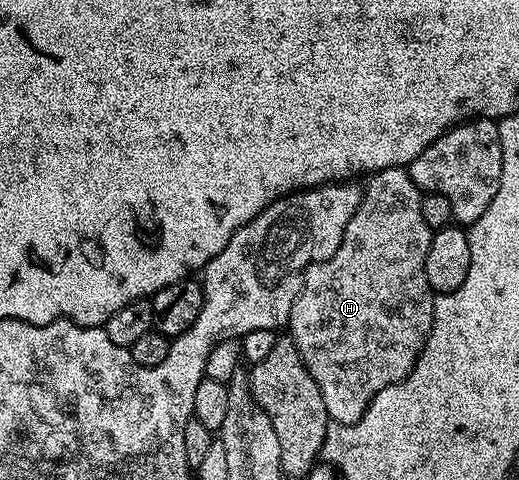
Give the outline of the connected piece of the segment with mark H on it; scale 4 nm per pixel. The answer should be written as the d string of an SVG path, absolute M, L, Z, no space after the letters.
M386 168L374 173L371 180L363 188L363 200L359 203L359 208L349 218L349 222L343 227L343 237L341 246L327 260L320 260L310 264L303 274L303 285L297 294L297 298L291 307L291 317L287 319L286 327L291 328L289 338L297 346L301 354L303 364L309 370L313 382L317 382L317 390L321 390L321 399L325 402L328 421L335 424L352 424L365 414L369 402L385 390L385 386L393 386L401 382L413 370L417 358L423 352L425 342L429 338L429 330L433 326L433 310L435 309L435 296L431 291L429 282L425 278L425 254L429 250L433 232L428 228L425 218L421 218L421 202L424 193L419 191L419 187L413 182L410 171L407 168Z

